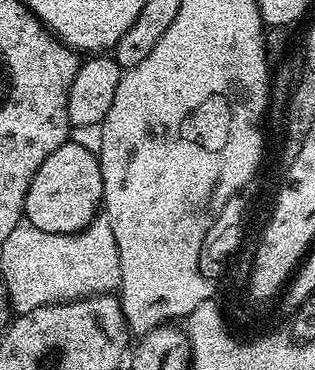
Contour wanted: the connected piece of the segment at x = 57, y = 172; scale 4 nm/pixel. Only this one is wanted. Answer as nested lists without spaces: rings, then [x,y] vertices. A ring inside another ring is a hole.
[[[71,141],[62,144],[34,173],[26,193],[23,218],[42,233],[73,235],[92,224],[104,201],[102,169],[98,155]]]

